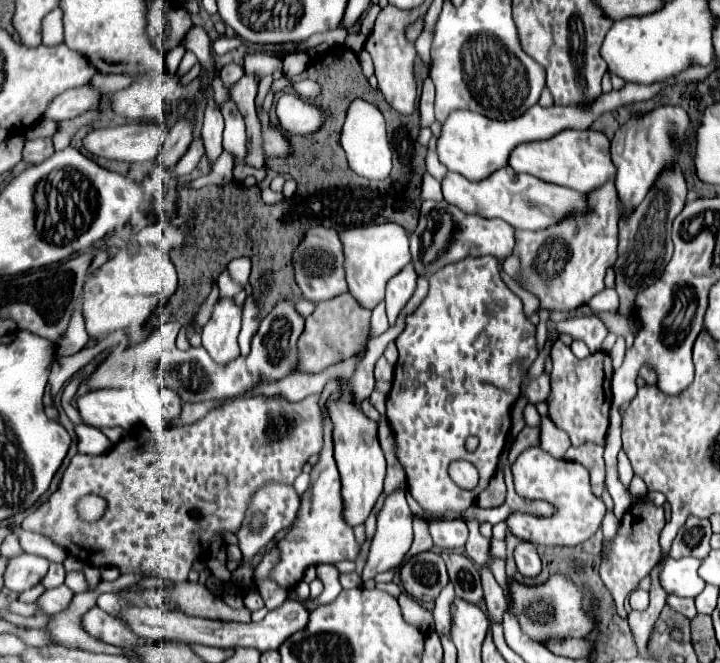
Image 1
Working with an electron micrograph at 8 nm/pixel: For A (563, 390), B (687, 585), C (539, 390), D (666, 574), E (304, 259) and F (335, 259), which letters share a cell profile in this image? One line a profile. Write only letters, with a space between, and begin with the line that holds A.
A
B D
C
E F

